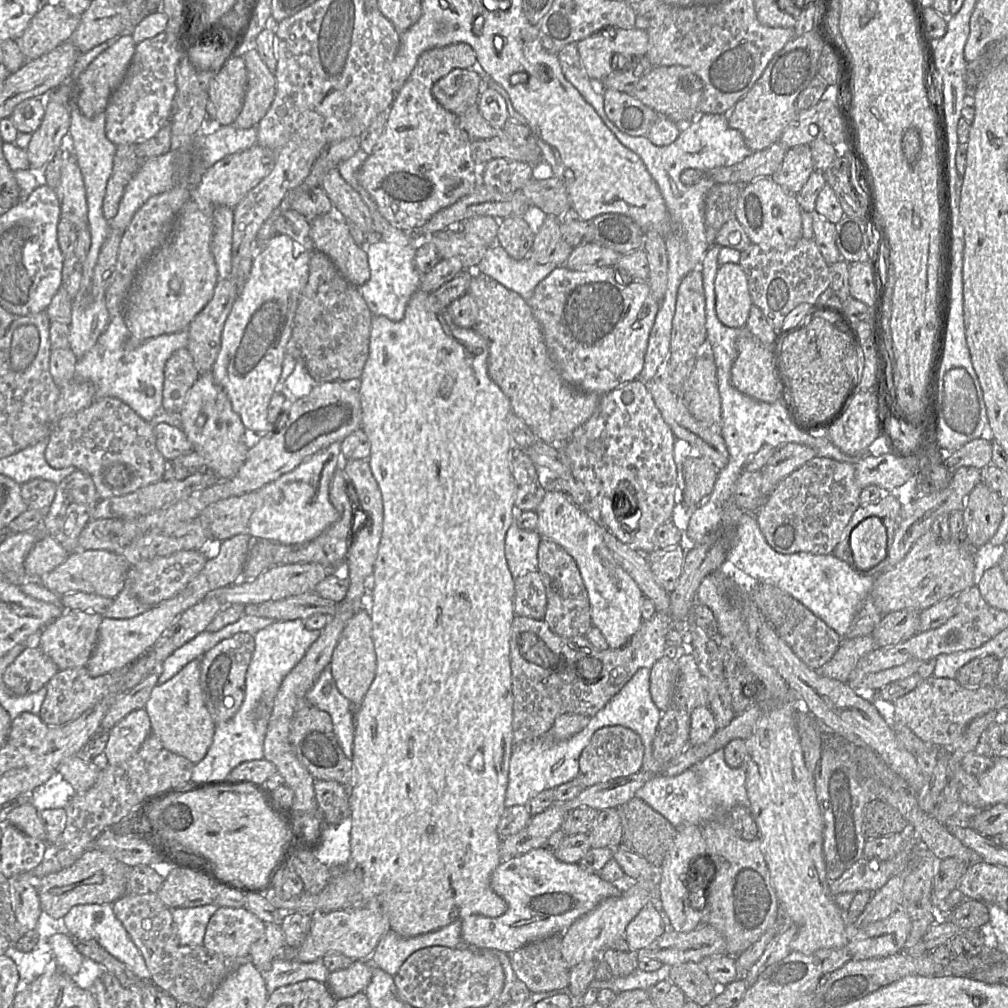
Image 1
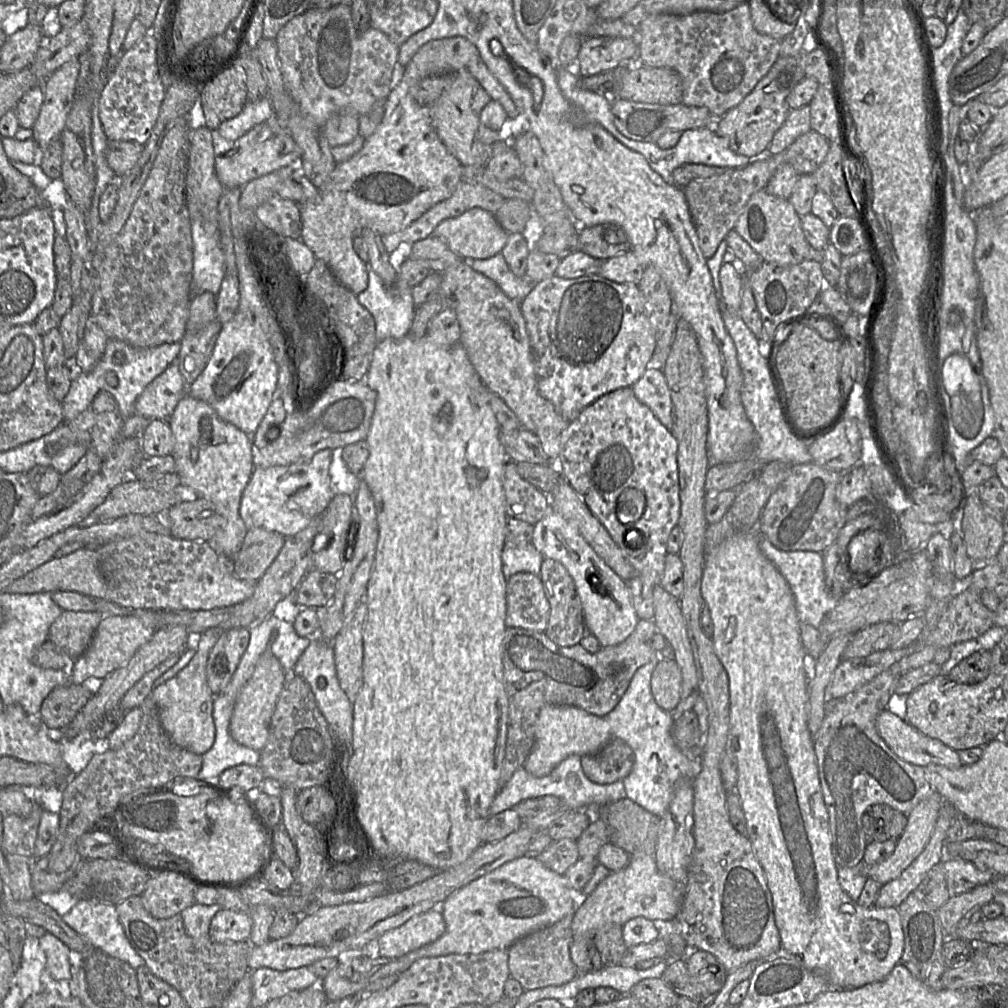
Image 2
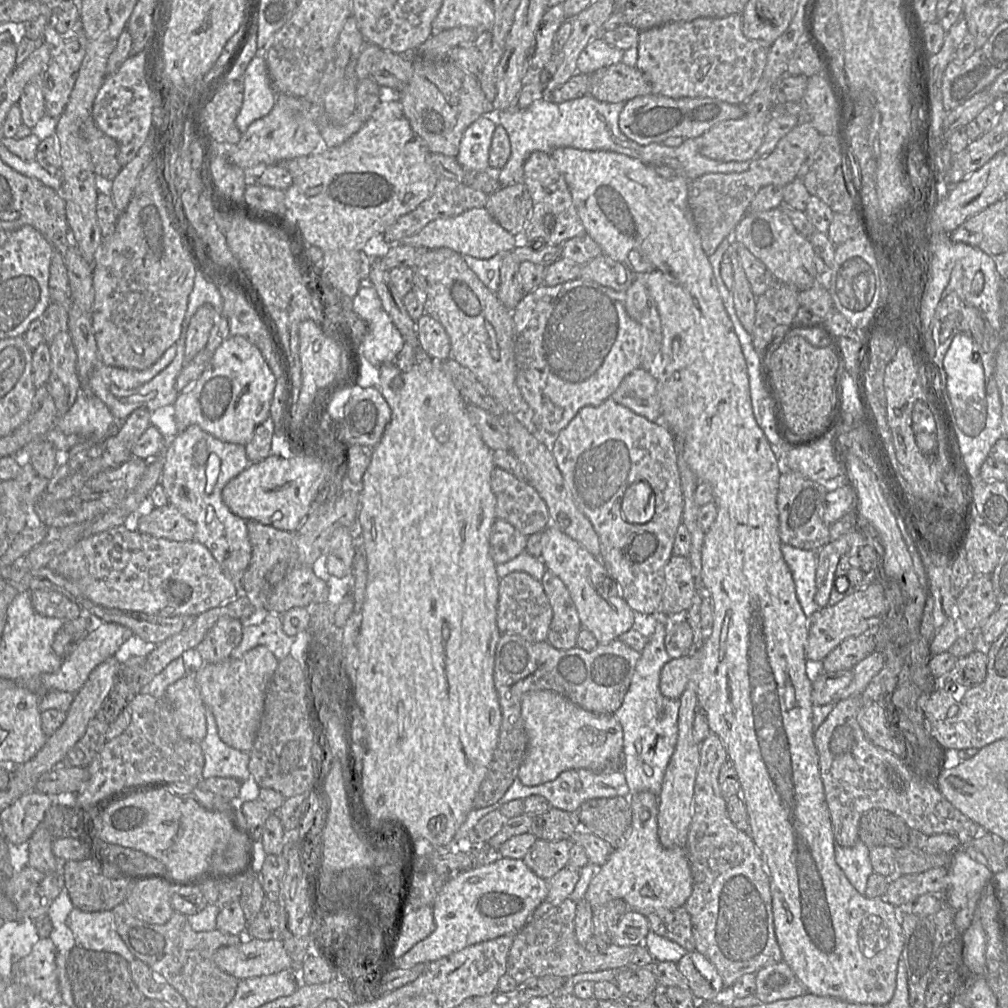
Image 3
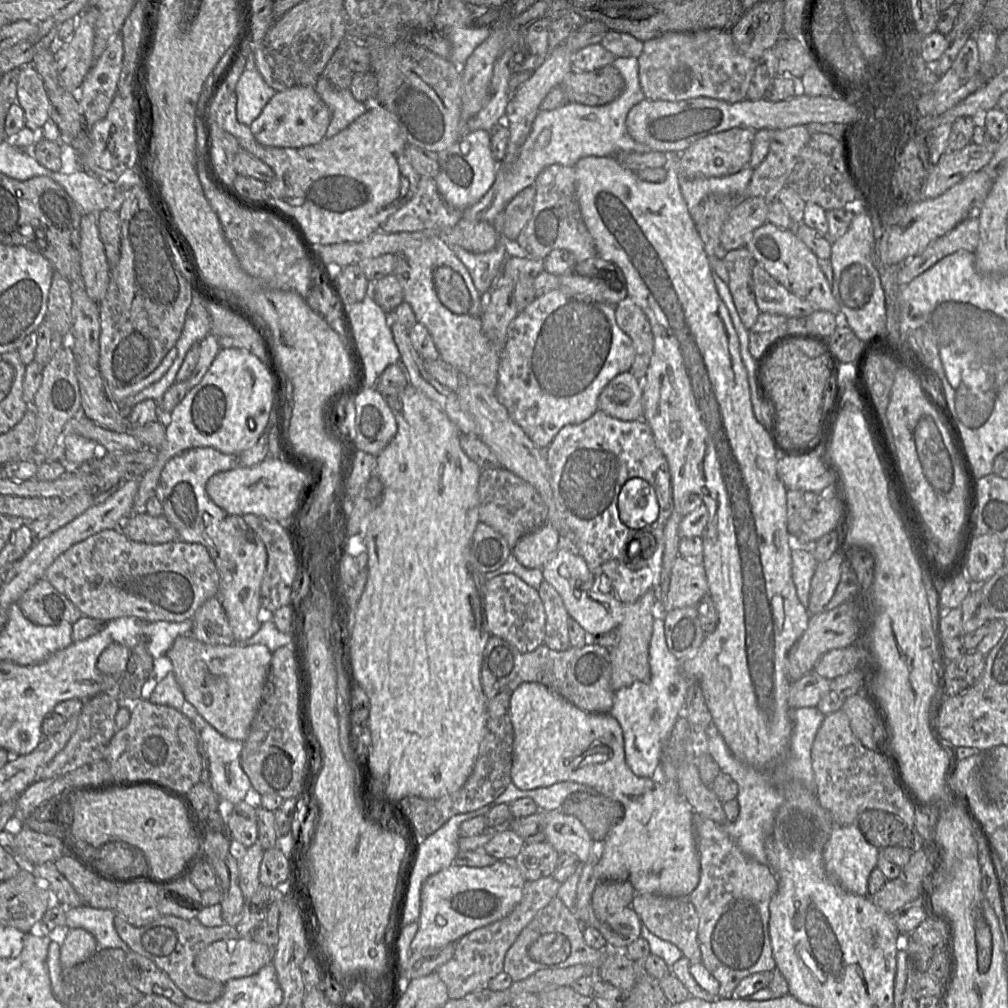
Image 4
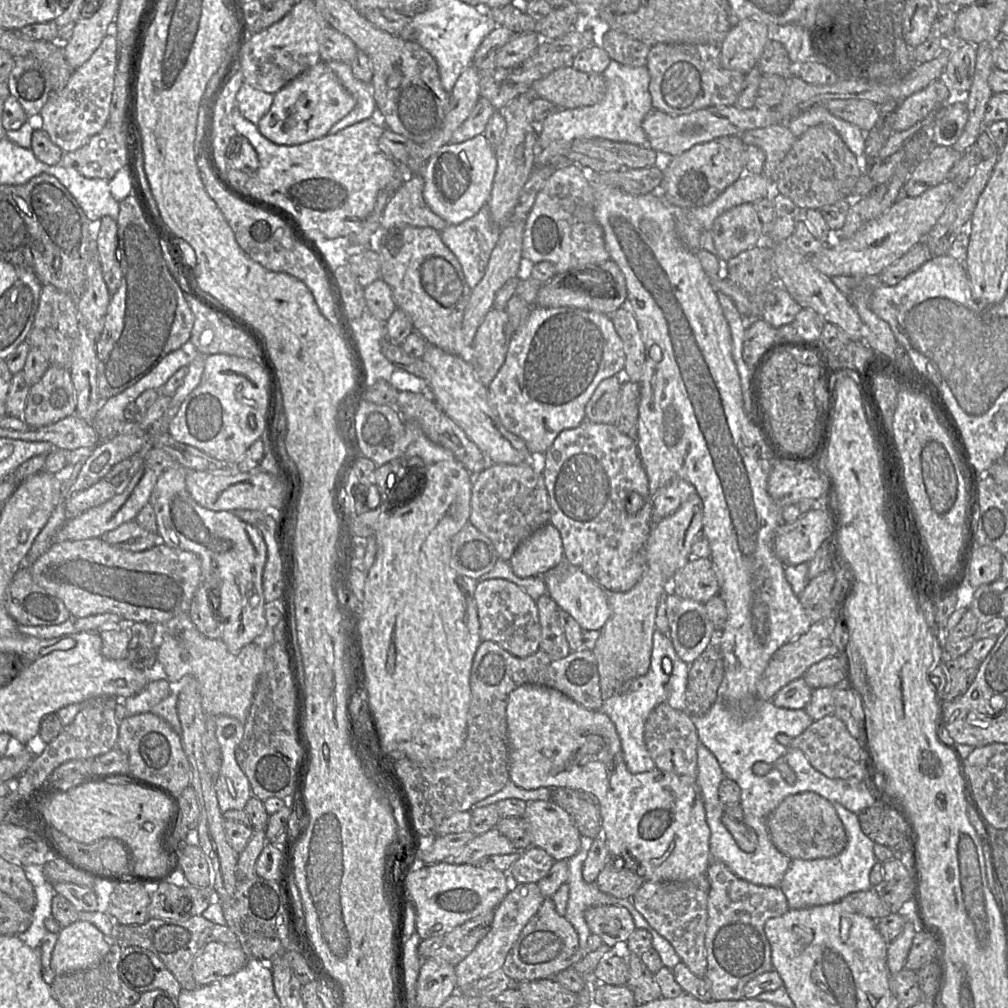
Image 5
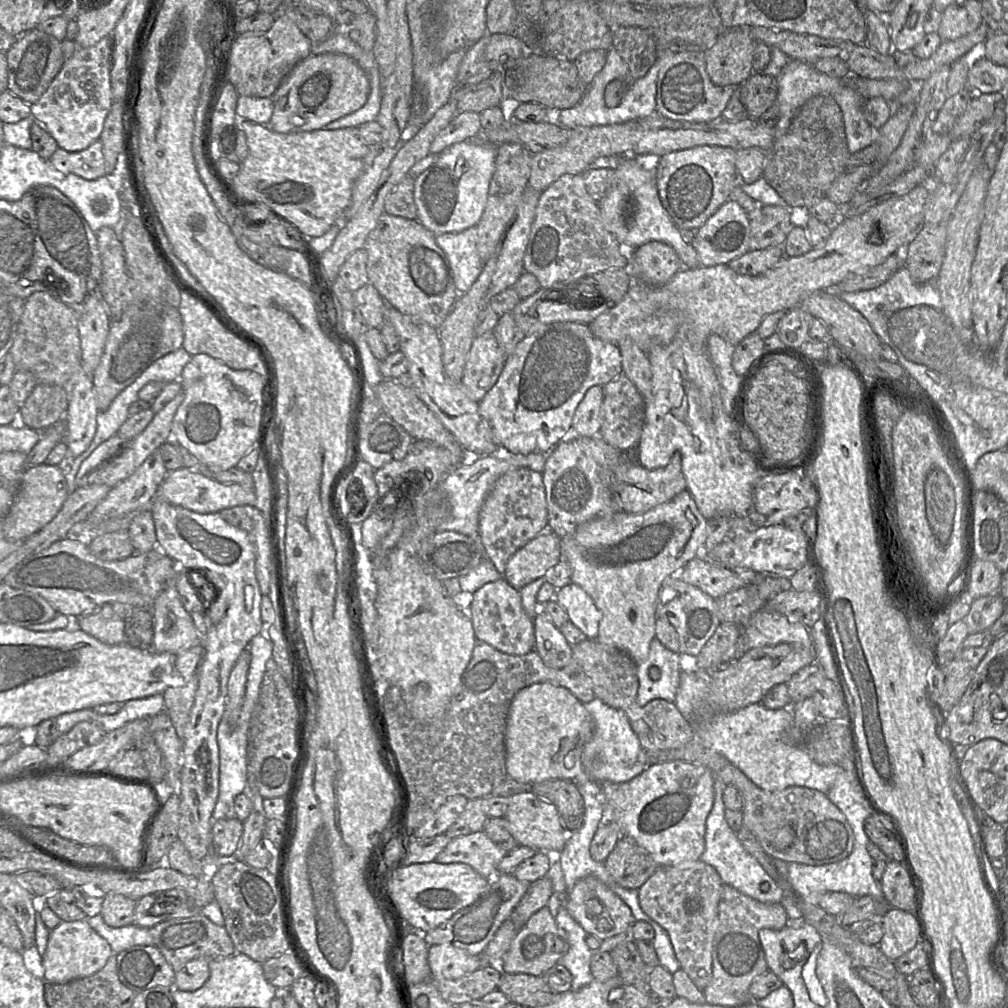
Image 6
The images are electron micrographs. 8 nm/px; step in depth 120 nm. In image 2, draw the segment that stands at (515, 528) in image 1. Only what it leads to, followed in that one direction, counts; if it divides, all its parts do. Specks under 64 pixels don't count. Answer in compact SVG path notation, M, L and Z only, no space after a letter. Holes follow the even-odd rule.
M529 542L517 547L504 547L502 570L506 579L518 572L528 572L540 576L543 555Z

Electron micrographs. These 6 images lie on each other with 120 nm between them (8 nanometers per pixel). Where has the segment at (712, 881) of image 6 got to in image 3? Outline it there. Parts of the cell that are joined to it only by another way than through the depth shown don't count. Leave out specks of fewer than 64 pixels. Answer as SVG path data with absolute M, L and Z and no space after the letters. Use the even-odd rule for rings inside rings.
M684 906L658 910L647 915L647 918L654 933L676 942L688 952L695 950L691 917Z

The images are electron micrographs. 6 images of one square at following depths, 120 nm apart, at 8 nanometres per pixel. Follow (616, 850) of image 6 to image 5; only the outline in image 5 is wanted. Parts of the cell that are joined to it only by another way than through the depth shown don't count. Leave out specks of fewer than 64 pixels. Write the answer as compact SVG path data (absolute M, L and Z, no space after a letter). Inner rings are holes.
M628 852L613 859L609 857L596 879L600 891L616 898L631 897L644 882L637 872L637 860Z

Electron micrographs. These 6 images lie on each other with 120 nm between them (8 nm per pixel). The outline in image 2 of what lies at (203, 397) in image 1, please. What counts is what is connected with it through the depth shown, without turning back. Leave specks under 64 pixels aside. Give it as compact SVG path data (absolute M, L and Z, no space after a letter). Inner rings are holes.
M185 394L177 404L169 418L169 425L174 435L171 456L175 460L180 485L186 488L186 496L211 501L224 518L224 525L207 542L223 558L233 560L247 533L239 509L242 493L255 467L251 436L222 420L208 403L189 394Z

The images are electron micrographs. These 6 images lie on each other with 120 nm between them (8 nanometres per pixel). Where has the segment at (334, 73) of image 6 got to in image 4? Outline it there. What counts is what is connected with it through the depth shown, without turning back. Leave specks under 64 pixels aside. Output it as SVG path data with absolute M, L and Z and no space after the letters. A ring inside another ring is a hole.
M295 86L276 92L249 127L255 139L263 146L303 148L323 141L330 121L330 109L319 97L315 87Z

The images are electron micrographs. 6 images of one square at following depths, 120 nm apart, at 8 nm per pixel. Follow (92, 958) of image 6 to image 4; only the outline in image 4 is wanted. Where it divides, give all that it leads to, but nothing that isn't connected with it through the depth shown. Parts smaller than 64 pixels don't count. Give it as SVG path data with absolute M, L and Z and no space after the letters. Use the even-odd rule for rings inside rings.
M70 928L63 944L60 945L62 969L85 961L96 951L97 943L91 933L82 928Z

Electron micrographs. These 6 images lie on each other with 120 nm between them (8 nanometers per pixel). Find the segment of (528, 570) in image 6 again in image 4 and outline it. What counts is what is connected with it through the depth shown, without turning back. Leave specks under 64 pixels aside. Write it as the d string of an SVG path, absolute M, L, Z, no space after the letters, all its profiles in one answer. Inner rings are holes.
M547 522L524 535L514 546L512 554L524 567L542 569L561 546L559 532Z

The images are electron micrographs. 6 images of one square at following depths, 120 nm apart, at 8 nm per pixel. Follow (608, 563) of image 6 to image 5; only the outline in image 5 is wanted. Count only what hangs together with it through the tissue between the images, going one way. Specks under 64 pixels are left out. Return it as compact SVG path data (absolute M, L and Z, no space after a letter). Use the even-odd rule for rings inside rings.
M698 494L691 495L681 507L672 515L653 523L646 542L647 567L639 582L627 592L606 591L610 617L600 629L600 636L593 648L599 675L601 696L608 699L617 693L624 692L632 680L645 675L650 667L653 647L653 634L656 629L656 611L660 597L669 590L675 572L681 568L691 556L691 547L694 540L702 533L703 502Z

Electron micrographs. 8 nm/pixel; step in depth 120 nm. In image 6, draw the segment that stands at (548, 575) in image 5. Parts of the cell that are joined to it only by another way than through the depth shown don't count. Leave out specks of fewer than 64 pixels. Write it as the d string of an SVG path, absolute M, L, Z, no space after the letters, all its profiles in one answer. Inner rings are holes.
M577 584L558 589L554 598L565 609L569 620L590 640L598 636L602 612L592 598Z

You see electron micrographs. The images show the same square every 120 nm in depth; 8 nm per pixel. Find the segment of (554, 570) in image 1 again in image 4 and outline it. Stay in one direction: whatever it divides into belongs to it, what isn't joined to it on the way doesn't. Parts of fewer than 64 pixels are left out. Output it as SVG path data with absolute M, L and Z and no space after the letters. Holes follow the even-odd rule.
M543 580L538 588L546 614L544 644L552 650L565 651L571 647L568 633L568 614L556 589Z

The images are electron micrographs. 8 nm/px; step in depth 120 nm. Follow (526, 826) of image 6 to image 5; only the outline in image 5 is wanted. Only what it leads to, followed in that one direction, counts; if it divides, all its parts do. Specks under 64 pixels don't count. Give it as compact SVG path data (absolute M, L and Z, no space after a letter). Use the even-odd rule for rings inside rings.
M551 800L526 801L523 819L530 827L533 845L544 849L554 860L569 859L581 847L581 834L573 824L569 814Z

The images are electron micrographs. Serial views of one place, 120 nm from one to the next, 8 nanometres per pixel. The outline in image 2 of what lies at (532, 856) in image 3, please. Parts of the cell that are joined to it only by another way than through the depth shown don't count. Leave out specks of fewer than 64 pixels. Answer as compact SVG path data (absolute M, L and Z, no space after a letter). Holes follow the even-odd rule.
M564 838L552 840L536 858L550 870L563 875L580 856L576 840Z

